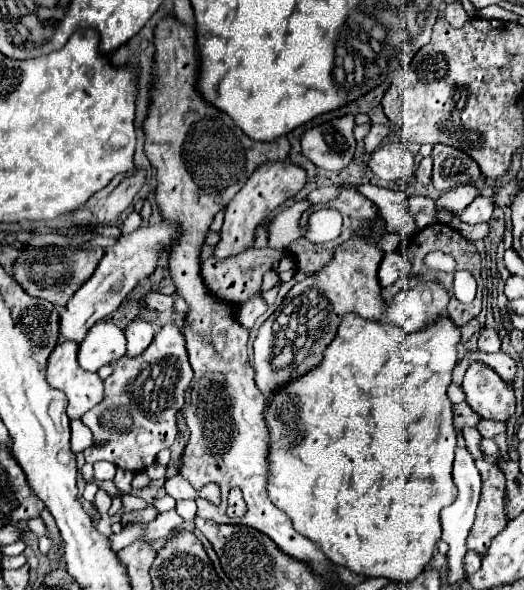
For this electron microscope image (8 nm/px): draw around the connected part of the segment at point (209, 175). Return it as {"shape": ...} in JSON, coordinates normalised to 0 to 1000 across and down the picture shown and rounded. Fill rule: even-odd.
{"shape":[[[313,27],[298,51],[294,51],[294,112],[290,112],[290,156],[286,156],[286,183],[279,193],[279,203],[271,210],[275,217],[275,258],[286,271],[286,278],[298,285],[298,342],[309,369],[324,369],[328,376],[347,376],[347,403],[344,410],[332,410],[332,424],[324,424],[324,461],[336,478],[340,498],[359,512],[363,529],[359,539],[385,559],[385,573],[378,566],[363,566],[355,573],[355,593],[359,593],[359,610],[370,627],[370,641],[355,661],[355,681],[347,688],[347,705],[363,725],[363,746],[344,769],[344,790],[340,803],[351,807],[374,831],[382,831],[397,817],[412,817],[424,827],[424,854],[405,858],[405,854],[378,854],[378,875],[408,881],[416,888],[462,888],[477,892],[511,912],[531,925],[534,936],[546,942],[580,953],[592,959],[599,973],[630,973],[634,969],[634,953],[615,939],[615,932],[569,905],[553,885],[553,878],[519,854],[511,834],[508,834],[508,810],[511,810],[511,766],[515,766],[515,729],[508,722],[504,708],[504,692],[508,678],[500,675],[500,664],[489,658],[485,647],[485,624],[473,614],[469,603],[443,603],[443,597],[454,597],[462,583],[473,583],[473,559],[462,556],[450,539],[447,539],[447,519],[416,519],[408,505],[393,505],[393,492],[385,492],[385,471],[378,471],[378,451],[382,451],[382,420],[389,410],[389,397],[397,393],[408,366],[454,329],[454,322],[466,315],[466,308],[481,298],[481,292],[508,278],[508,275],[546,275],[553,244],[550,234],[531,234],[527,241],[477,241],[462,220],[454,220],[431,193],[420,186],[408,186],[408,180],[397,180],[378,153],[370,149],[370,139],[378,132],[378,105],[374,105],[374,71],[370,71],[370,51],[359,41],[347,41],[336,27]],[[443,827],[458,827],[466,837],[466,847],[473,854],[473,868],[458,881],[443,881],[431,875],[431,858],[435,858],[435,834]]]}

